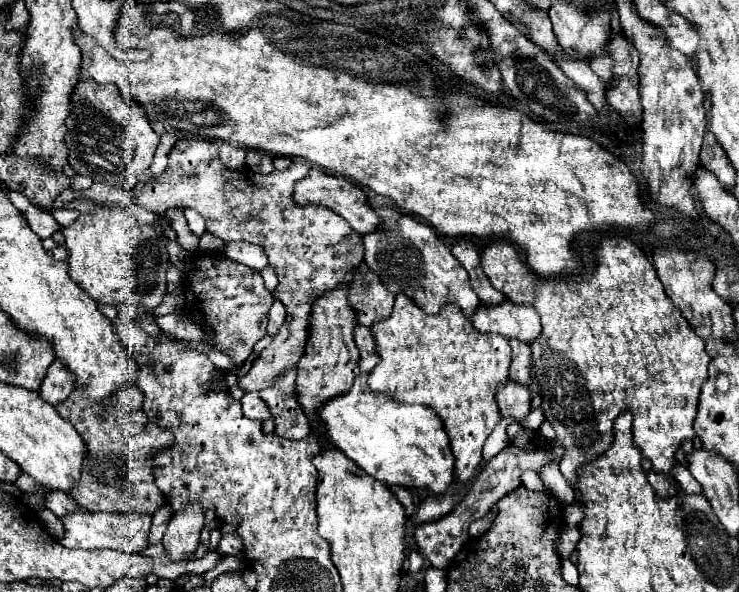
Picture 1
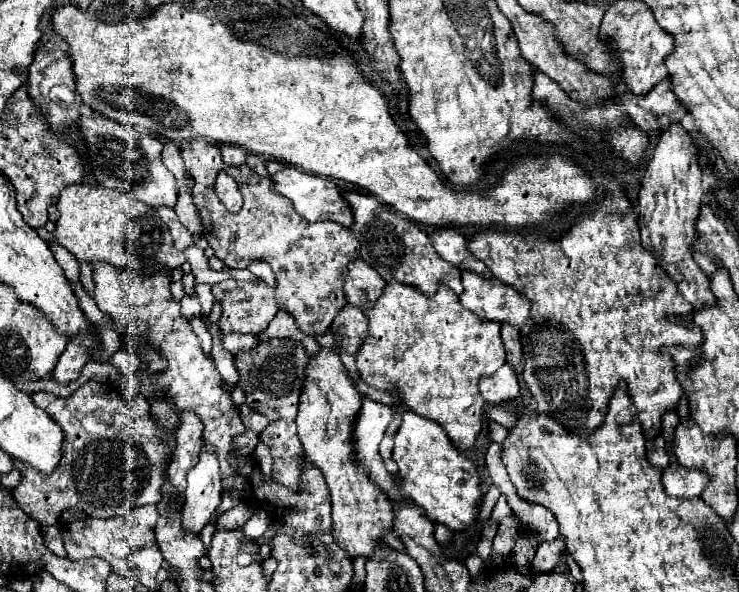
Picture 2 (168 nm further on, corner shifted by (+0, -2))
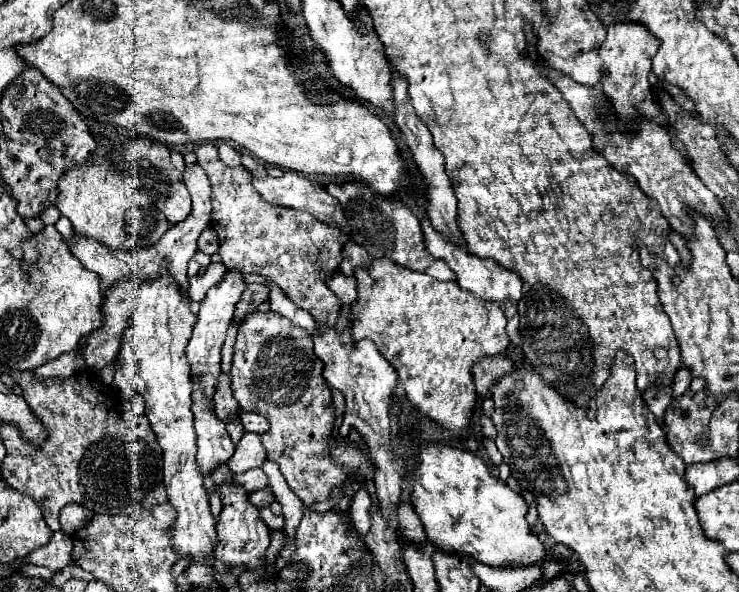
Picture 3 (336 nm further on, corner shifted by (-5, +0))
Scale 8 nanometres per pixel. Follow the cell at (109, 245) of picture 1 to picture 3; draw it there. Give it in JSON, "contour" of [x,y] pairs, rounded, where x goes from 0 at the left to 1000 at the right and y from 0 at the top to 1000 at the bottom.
{"contour":[[[131,236],[126,274],[118,280],[101,280],[83,297],[83,328],[74,348],[83,355],[85,365],[96,372],[101,395],[126,402],[150,422],[199,419],[212,412],[212,405],[218,405],[218,399],[229,389],[229,372],[183,314],[180,301],[158,294],[147,284],[145,260],[147,243],[142,236]]]}

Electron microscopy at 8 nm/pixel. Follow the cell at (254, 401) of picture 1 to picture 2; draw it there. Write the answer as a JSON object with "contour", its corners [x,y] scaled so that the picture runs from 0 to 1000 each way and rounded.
{"contour":[[[336,682],[325,686],[325,703],[327,703],[327,713],[330,713],[333,726],[341,726],[346,733],[355,730],[363,720],[363,709],[352,696],[344,696]]]}

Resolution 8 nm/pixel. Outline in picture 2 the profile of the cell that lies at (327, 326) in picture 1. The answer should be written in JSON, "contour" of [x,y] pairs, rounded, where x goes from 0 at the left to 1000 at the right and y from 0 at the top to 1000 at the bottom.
{"contour":[[[433,588],[428,601],[419,605],[414,622],[414,649],[406,669],[403,689],[403,740],[411,753],[414,777],[430,787],[441,807],[449,838],[449,878],[452,909],[465,922],[465,929],[479,939],[503,939],[509,929],[509,912],[517,899],[530,892],[533,858],[520,828],[514,828],[498,801],[479,780],[476,726],[490,686],[490,666],[476,652],[468,622],[455,598],[455,591]]]}

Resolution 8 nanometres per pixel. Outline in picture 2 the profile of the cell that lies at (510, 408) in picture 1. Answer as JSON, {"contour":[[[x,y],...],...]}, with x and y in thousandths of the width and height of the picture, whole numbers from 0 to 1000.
{"contour":[[[682,615],[666,635],[652,635],[647,655],[658,682],[677,682],[677,679],[696,676],[704,662],[698,628],[690,615]]]}

